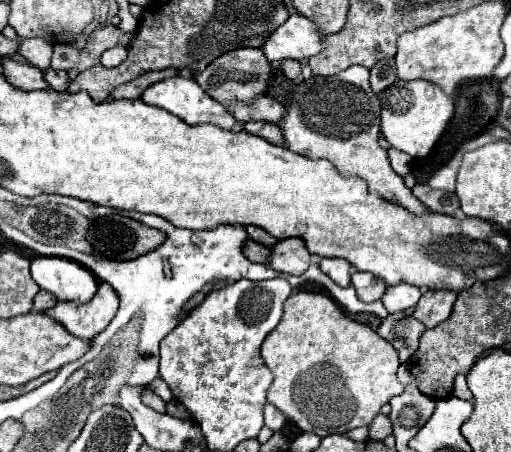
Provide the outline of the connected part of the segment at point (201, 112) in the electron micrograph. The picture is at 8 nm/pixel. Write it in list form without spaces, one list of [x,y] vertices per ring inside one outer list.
[[[180,75],[170,77],[170,79],[164,79],[164,81],[158,81],[156,85],[150,85],[150,87],[142,93],[140,99],[142,99],[144,103],[148,103],[148,105],[154,105],[154,107],[160,107],[160,109],[170,111],[172,115],[180,117],[180,119],[182,119],[184,123],[188,123],[188,125],[212,123],[212,125],[218,125],[220,129],[230,131],[230,129],[234,127],[234,123],[236,123],[234,115],[232,115],[226,107],[222,107],[220,103],[216,103],[210,95],[206,95],[194,79],[184,79],[184,77],[180,77]]]

